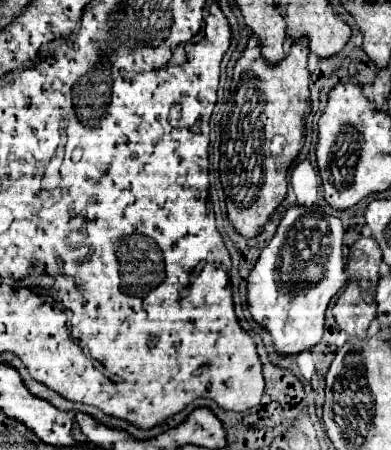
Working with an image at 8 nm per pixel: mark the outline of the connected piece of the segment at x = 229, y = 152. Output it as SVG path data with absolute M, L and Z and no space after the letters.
M296 39L290 53L276 65L270 65L260 47L246 49L236 61L230 97L222 113L222 145L220 145L220 183L226 193L228 219L244 237L254 237L262 231L262 225L268 221L270 213L286 197L286 171L296 159L304 145L304 119L310 113L310 73L308 73L308 41Z

